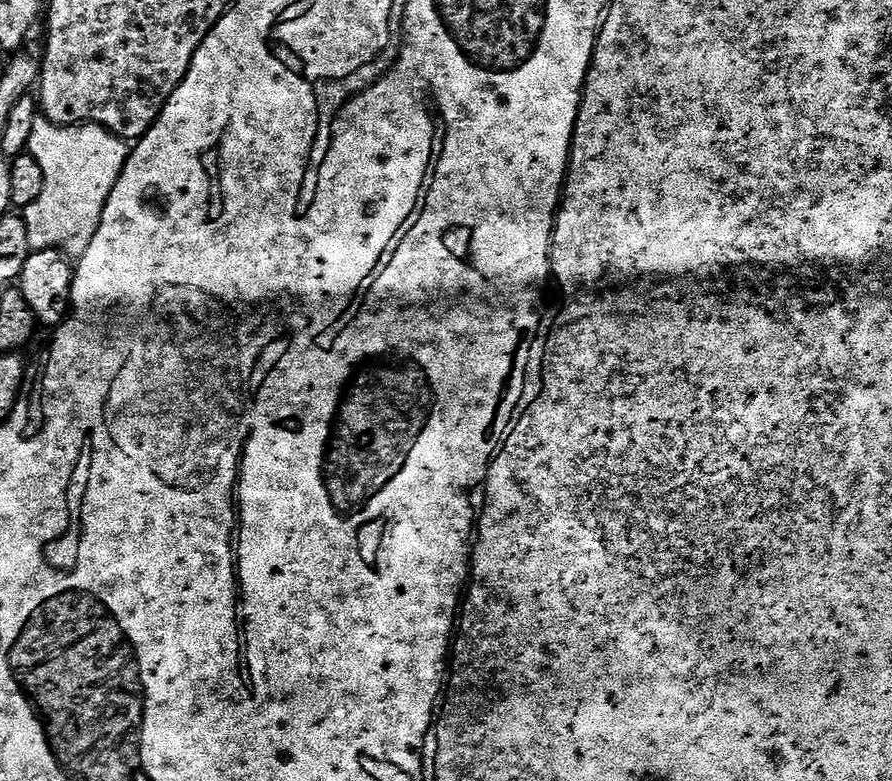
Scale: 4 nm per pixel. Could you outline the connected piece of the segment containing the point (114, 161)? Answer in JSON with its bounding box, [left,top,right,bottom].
[22,114,129,254]

